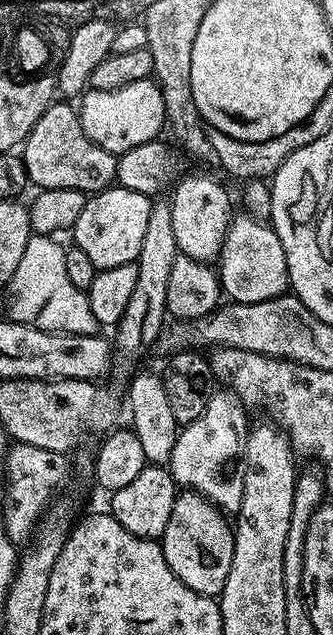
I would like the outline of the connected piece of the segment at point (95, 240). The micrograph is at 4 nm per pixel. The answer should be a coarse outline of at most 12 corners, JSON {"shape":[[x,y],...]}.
{"shape":[[112,186],[88,199],[74,247],[96,270],[141,254],[152,197]]}

